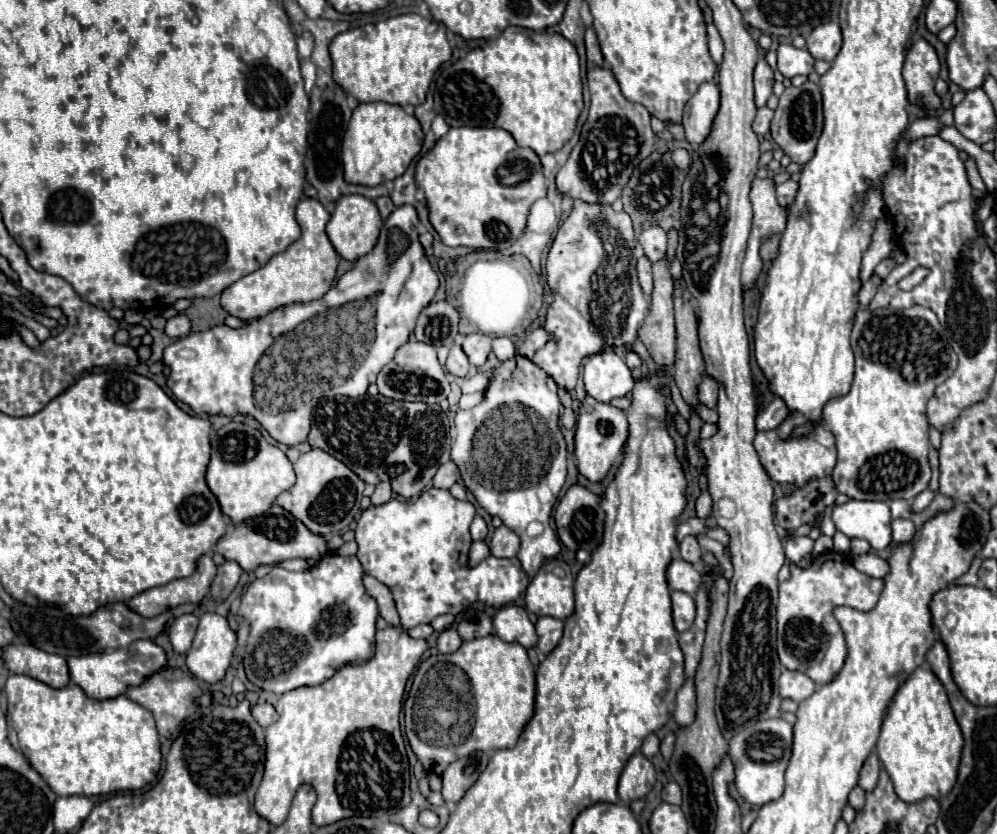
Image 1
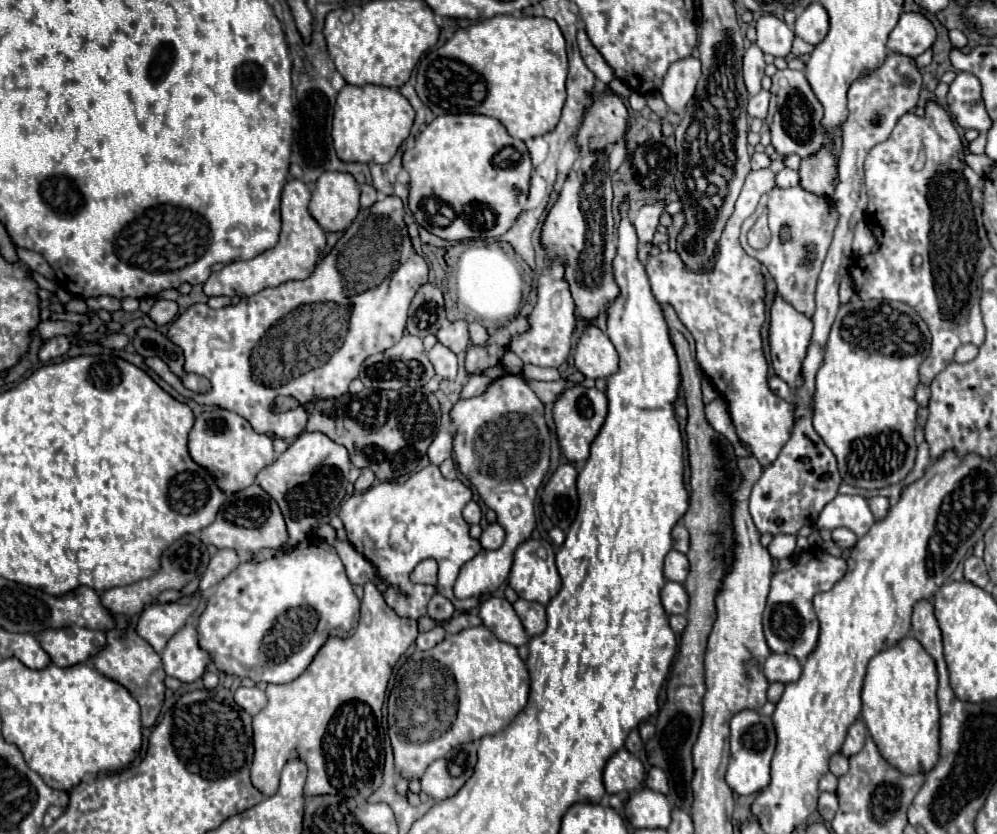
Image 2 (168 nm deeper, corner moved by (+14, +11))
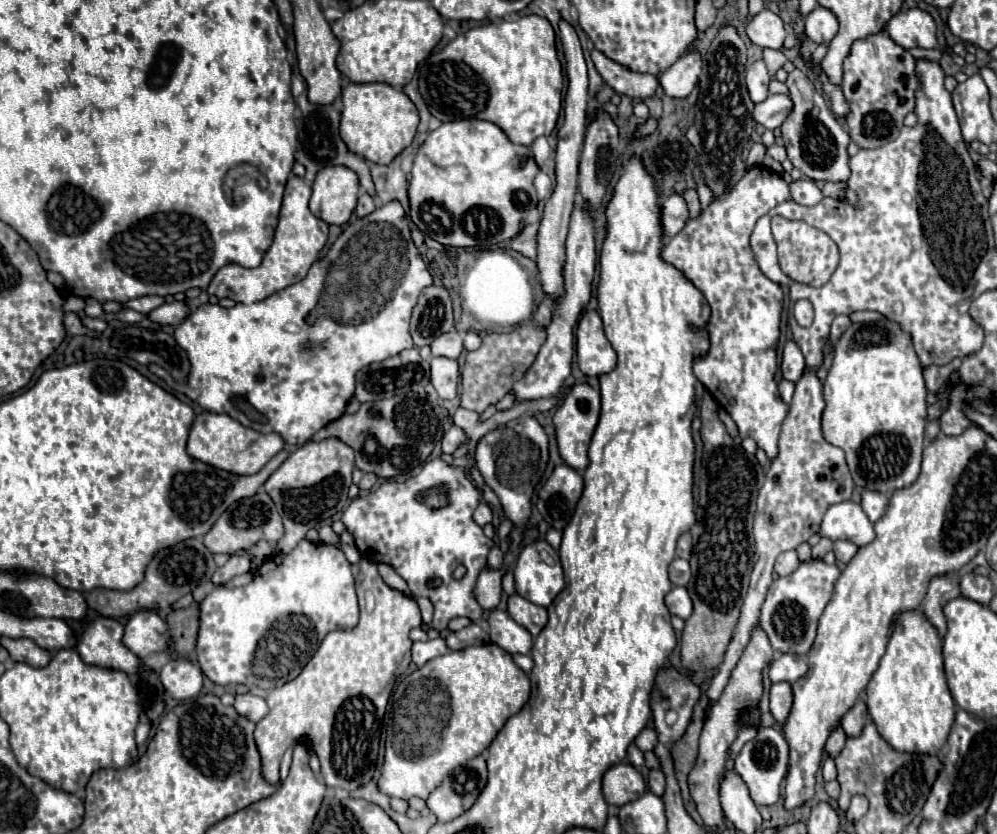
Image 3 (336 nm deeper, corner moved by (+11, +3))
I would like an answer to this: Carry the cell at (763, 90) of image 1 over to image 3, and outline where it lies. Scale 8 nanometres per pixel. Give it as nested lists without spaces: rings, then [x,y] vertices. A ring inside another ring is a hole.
[[[757,60],[747,68],[747,90],[755,104],[769,96],[769,74],[763,60]]]

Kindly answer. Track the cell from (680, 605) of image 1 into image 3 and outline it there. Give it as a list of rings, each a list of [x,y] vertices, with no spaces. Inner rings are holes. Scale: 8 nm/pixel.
[[[673,586],[671,588],[671,592],[665,596],[665,604],[667,604],[671,614],[675,614],[675,616],[679,616],[683,620],[691,616],[693,604],[691,604],[691,598],[689,598],[687,590],[681,588],[681,586]]]

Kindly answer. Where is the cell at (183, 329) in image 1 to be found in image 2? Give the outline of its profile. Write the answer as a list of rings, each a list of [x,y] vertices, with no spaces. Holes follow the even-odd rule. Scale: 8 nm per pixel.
[[[158,300],[158,302],[152,306],[152,310],[148,312],[148,316],[152,318],[152,322],[154,322],[156,326],[164,326],[164,324],[170,324],[170,322],[174,320],[176,312],[178,312],[176,302]]]

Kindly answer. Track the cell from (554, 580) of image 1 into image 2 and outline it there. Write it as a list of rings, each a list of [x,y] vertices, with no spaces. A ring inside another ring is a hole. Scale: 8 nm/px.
[[[526,540],[520,544],[514,554],[508,582],[520,598],[548,604],[562,584],[554,564],[552,546],[544,540]]]

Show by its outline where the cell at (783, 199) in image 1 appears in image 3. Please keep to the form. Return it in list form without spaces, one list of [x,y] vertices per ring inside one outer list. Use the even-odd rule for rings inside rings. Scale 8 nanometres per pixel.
[[[795,180],[791,184],[791,198],[803,206],[815,206],[823,194],[813,180]]]

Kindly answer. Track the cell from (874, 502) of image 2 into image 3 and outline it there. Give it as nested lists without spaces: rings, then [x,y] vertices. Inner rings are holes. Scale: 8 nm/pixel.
[[[873,490],[861,492],[861,506],[871,522],[877,522],[881,518],[881,512],[885,512],[887,502],[889,502],[889,498],[883,492],[873,492]]]

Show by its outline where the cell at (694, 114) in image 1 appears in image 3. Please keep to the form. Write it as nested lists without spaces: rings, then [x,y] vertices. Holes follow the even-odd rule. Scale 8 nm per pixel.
[[[689,50],[661,74],[659,82],[665,94],[673,98],[685,98],[697,86],[699,74],[701,74],[701,54]]]

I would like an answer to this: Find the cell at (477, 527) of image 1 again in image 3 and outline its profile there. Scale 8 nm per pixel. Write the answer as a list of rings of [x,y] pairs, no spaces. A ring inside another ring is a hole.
[[[481,502],[481,504],[477,506],[477,510],[475,510],[475,514],[473,514],[473,520],[475,520],[479,526],[485,526],[485,524],[489,524],[489,522],[493,520],[493,512],[491,512],[491,508],[489,508],[487,502]]]

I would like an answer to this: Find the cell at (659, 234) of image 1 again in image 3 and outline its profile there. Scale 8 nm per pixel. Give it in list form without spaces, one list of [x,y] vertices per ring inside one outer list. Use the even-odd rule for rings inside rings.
[[[671,194],[665,200],[661,200],[661,212],[663,212],[661,220],[663,220],[663,228],[665,228],[665,238],[675,236],[689,220],[687,202],[681,194]]]

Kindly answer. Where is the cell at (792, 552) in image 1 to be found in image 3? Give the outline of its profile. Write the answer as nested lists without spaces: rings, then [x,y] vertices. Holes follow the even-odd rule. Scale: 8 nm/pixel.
[[[789,550],[789,552],[783,552],[781,556],[777,556],[775,572],[779,576],[789,576],[789,574],[793,574],[799,568],[799,564],[801,564],[801,560],[797,558],[797,552]]]

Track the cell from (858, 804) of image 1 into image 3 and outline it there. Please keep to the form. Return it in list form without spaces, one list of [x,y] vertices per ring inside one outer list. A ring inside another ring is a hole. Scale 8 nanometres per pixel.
[[[835,726],[835,728],[831,730],[831,734],[829,734],[829,738],[827,738],[825,750],[829,752],[831,758],[835,758],[837,752],[843,748],[843,744],[845,744],[845,732],[843,732],[841,726]]]

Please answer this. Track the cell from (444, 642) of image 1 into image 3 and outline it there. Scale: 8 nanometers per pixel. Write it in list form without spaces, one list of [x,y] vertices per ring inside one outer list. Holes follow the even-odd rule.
[[[435,638],[435,640],[427,640],[427,642],[415,642],[411,648],[411,656],[413,656],[413,664],[417,668],[421,668],[423,664],[427,664],[429,660],[443,656],[445,652],[449,652],[447,644],[443,638]]]

